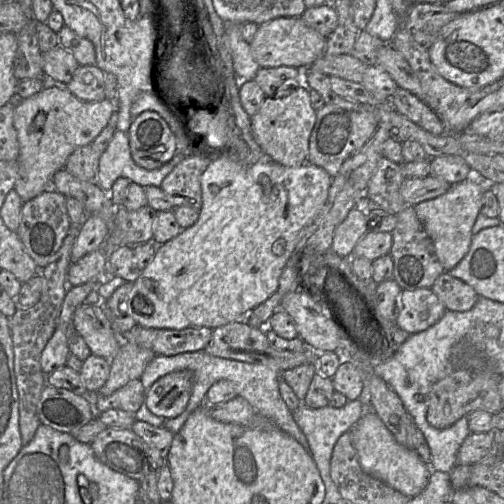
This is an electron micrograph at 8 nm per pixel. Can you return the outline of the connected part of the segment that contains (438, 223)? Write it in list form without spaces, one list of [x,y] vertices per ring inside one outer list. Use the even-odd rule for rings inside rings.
[[[474,173],[452,185],[444,194],[414,205],[415,213],[432,240],[435,253],[444,271],[455,267],[469,250],[472,227],[481,208],[481,197],[488,184]]]

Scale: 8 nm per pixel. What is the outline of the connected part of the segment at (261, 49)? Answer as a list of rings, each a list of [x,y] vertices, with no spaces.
[[[278,17],[258,25],[249,45],[254,60],[262,68],[290,66],[305,69],[324,53],[326,37],[309,27],[301,17]]]

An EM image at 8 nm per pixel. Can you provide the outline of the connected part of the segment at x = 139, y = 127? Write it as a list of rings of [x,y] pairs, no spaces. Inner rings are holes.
[[[144,111],[133,119],[128,137],[134,162],[147,170],[160,168],[177,150],[175,135],[155,111]]]

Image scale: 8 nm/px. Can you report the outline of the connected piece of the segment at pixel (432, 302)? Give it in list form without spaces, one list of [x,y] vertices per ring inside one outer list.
[[[431,288],[404,289],[396,301],[395,321],[400,329],[415,334],[434,325],[445,311]]]

